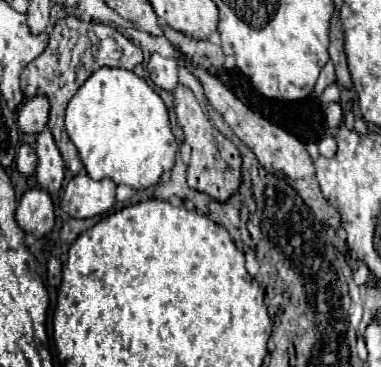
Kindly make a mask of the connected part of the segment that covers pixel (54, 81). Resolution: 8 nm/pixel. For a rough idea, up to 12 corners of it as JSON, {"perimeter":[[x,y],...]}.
{"perimeter":[[63,17],[23,69],[27,97],[51,103],[47,127],[65,167],[79,153],[69,99],[99,67],[133,69],[141,49],[107,23]]}

